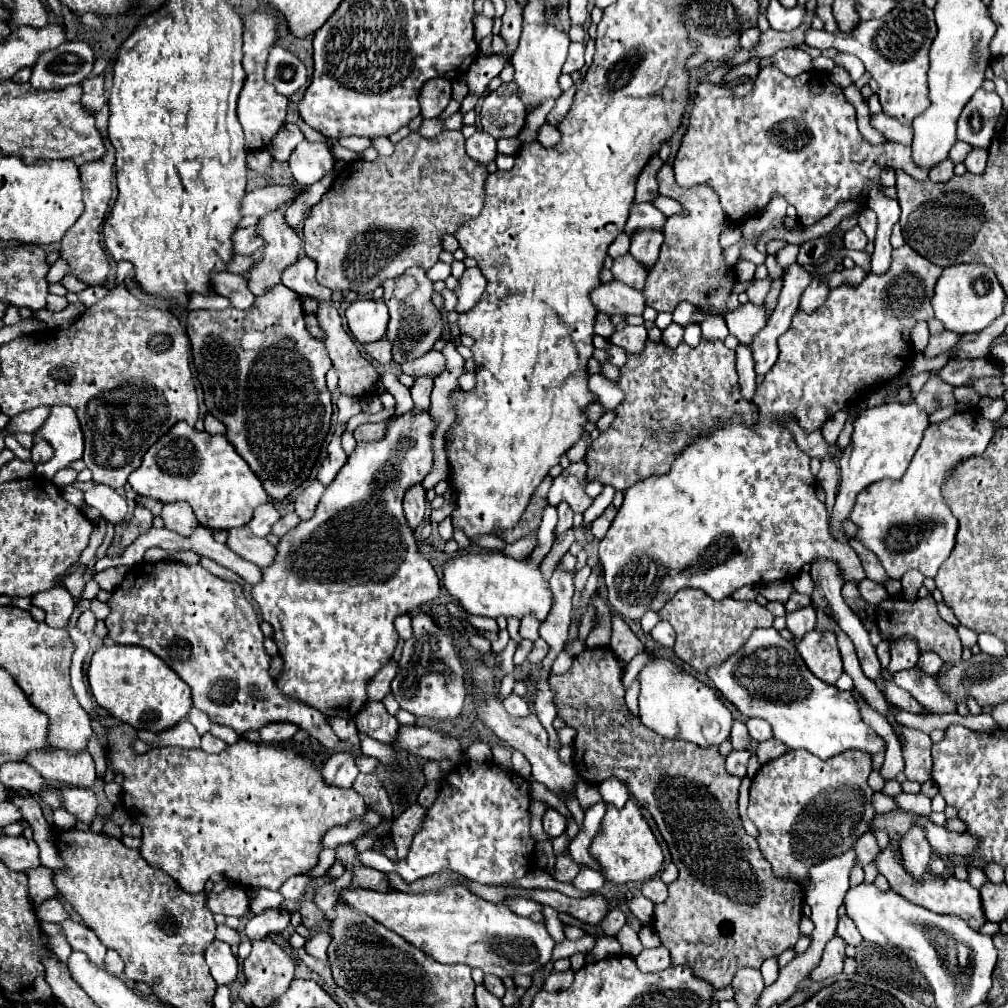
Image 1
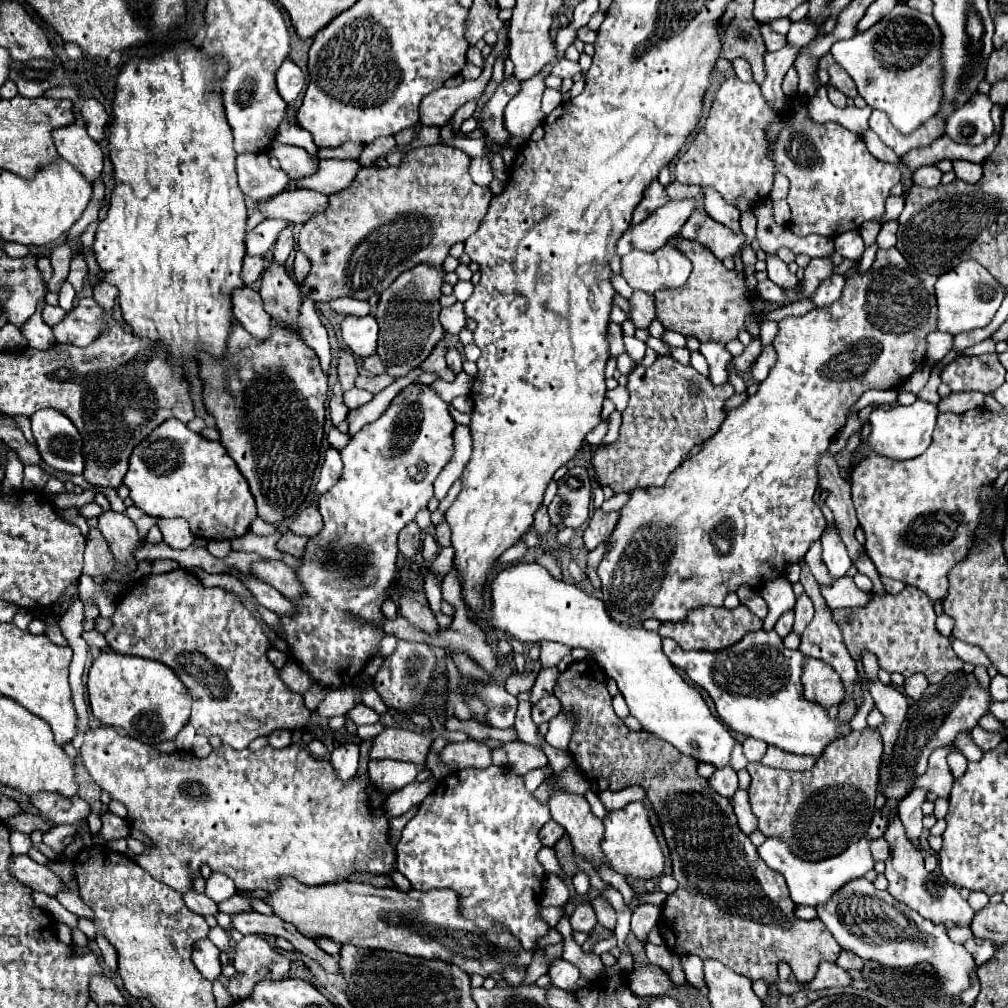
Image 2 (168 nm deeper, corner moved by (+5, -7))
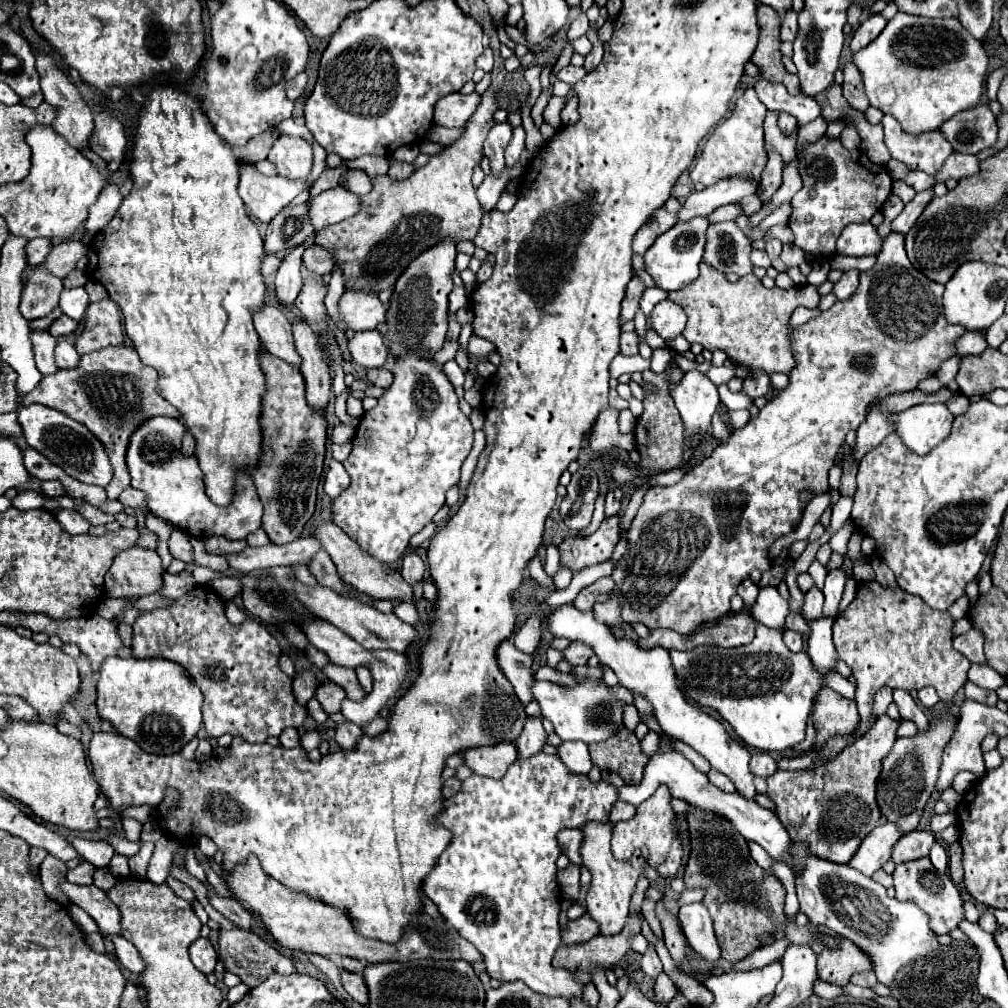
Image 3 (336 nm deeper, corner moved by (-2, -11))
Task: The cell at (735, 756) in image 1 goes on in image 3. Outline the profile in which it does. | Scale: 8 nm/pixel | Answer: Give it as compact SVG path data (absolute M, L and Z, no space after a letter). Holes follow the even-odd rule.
M711 769L711 771L707 773L707 777L709 777L709 781L711 781L715 787L719 787L721 791L725 791L725 793L737 793L737 787L733 785L733 781L729 781L725 775L717 773L715 769Z

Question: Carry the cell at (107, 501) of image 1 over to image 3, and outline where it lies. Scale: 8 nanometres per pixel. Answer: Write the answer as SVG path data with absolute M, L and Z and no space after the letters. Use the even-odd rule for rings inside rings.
M131 545L117 553L105 575L107 597L143 597L157 593L163 585L161 559L155 551Z

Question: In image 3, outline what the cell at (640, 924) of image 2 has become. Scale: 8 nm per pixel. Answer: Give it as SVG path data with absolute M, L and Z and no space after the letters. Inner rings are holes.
M649 943L647 951L641 957L641 969L643 969L645 975L649 975L653 979L659 975L659 971L663 971L663 965L661 965L661 961L657 957L657 951L655 951L655 945L653 943Z

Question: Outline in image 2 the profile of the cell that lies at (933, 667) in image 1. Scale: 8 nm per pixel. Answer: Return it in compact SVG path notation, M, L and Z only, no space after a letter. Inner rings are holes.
M916 673L904 681L904 693L906 693L906 697L910 697L914 701L918 701L922 697L926 687L928 687L928 681L922 673Z

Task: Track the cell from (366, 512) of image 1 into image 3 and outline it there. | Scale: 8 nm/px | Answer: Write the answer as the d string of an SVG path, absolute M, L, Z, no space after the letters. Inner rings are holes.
M407 355L405 359L397 359L391 371L395 375L393 385L379 399L375 409L363 413L353 439L353 451L343 461L351 485L335 497L331 505L333 523L357 541L361 551L385 563L399 561L409 547L409 539L445 505L445 491L459 483L461 465L473 445L473 427L459 411L459 399L453 385L445 377L443 369L433 365L433 359Z

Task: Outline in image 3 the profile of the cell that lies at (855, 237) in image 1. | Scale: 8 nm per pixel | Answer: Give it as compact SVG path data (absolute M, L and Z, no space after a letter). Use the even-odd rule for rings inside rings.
M871 223L847 225L837 239L837 253L847 257L865 257L875 255L881 249L881 239L877 229Z

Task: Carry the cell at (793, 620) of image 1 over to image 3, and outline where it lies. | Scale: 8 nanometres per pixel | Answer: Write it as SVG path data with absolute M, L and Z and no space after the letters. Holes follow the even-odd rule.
M811 587L807 593L805 593L805 605L803 605L803 617L807 619L807 621L813 621L813 619L817 619L817 617L821 617L821 613L823 613L823 603L825 603L825 599L823 599L823 593L817 589L817 587Z

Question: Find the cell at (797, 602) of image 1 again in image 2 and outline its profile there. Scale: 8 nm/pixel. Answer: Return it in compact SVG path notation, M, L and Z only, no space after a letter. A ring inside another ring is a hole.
M790 609L790 611L786 611L786 613L778 619L778 623L774 625L774 629L776 629L776 633L784 639L788 633L792 633L792 625L794 625L794 611Z

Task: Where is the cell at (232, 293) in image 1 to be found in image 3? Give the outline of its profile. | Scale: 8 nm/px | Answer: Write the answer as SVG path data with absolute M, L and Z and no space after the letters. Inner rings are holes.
M263 305L261 311L253 313L253 325L259 333L265 351L291 365L301 365L301 357L297 355L293 345L291 323L287 321L281 309L273 305Z

